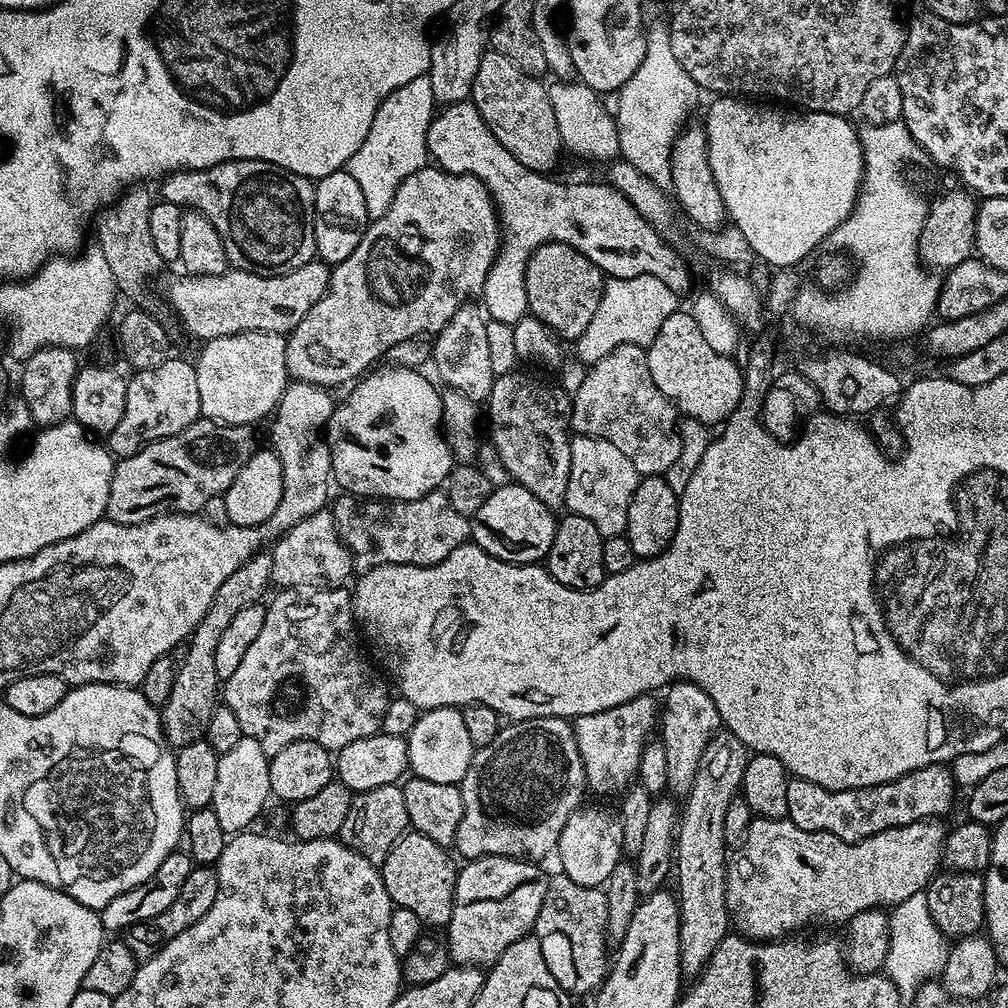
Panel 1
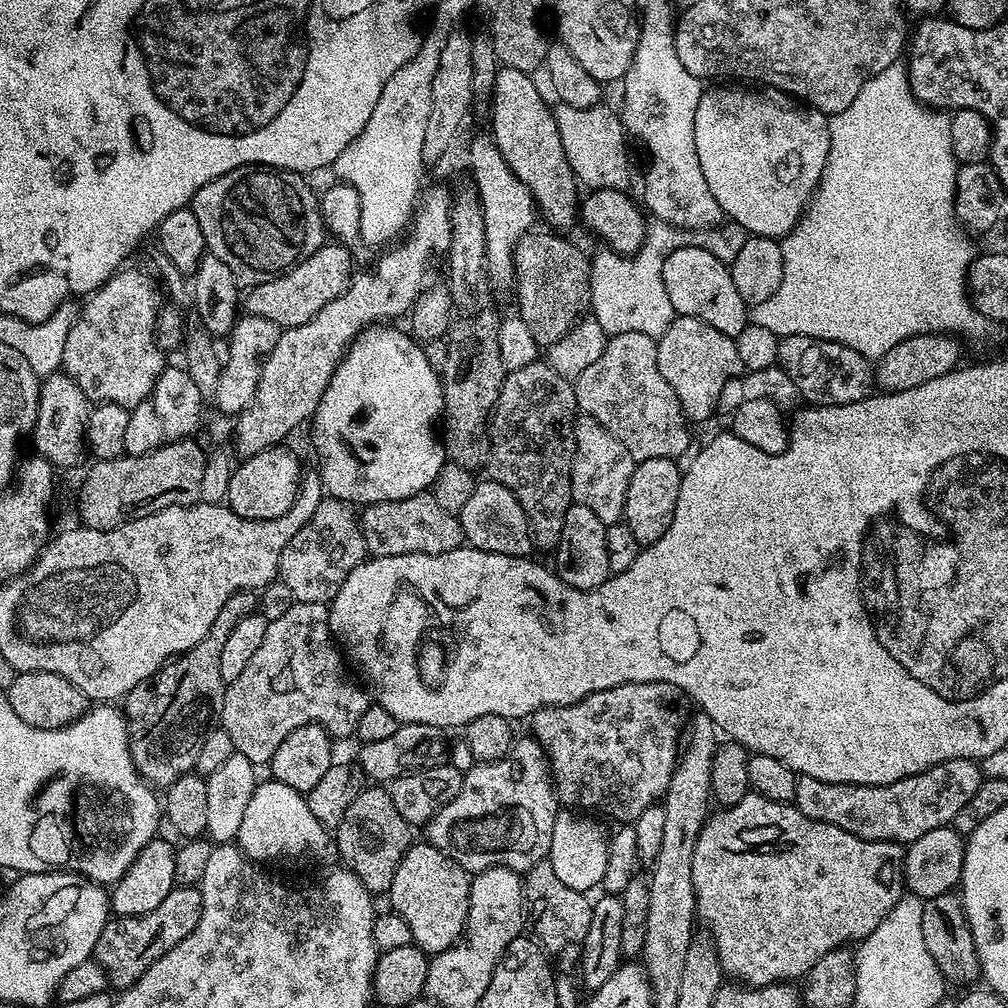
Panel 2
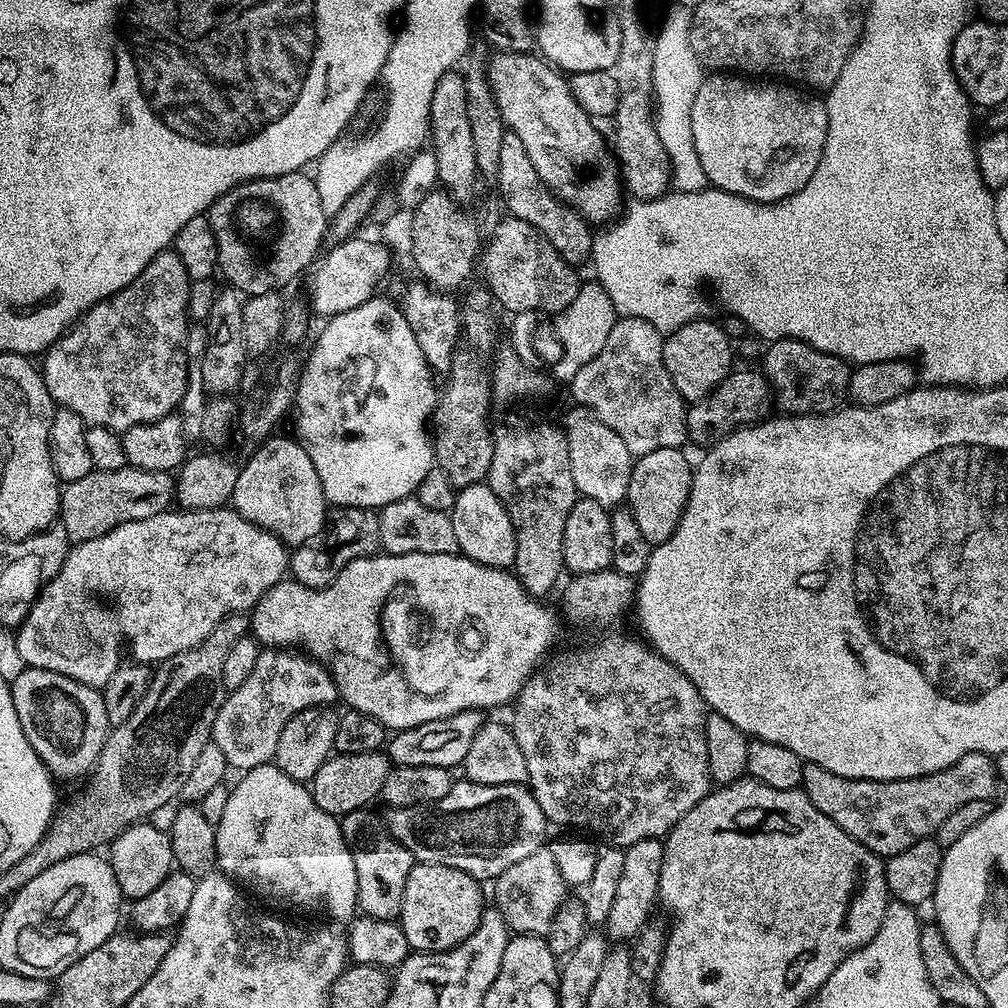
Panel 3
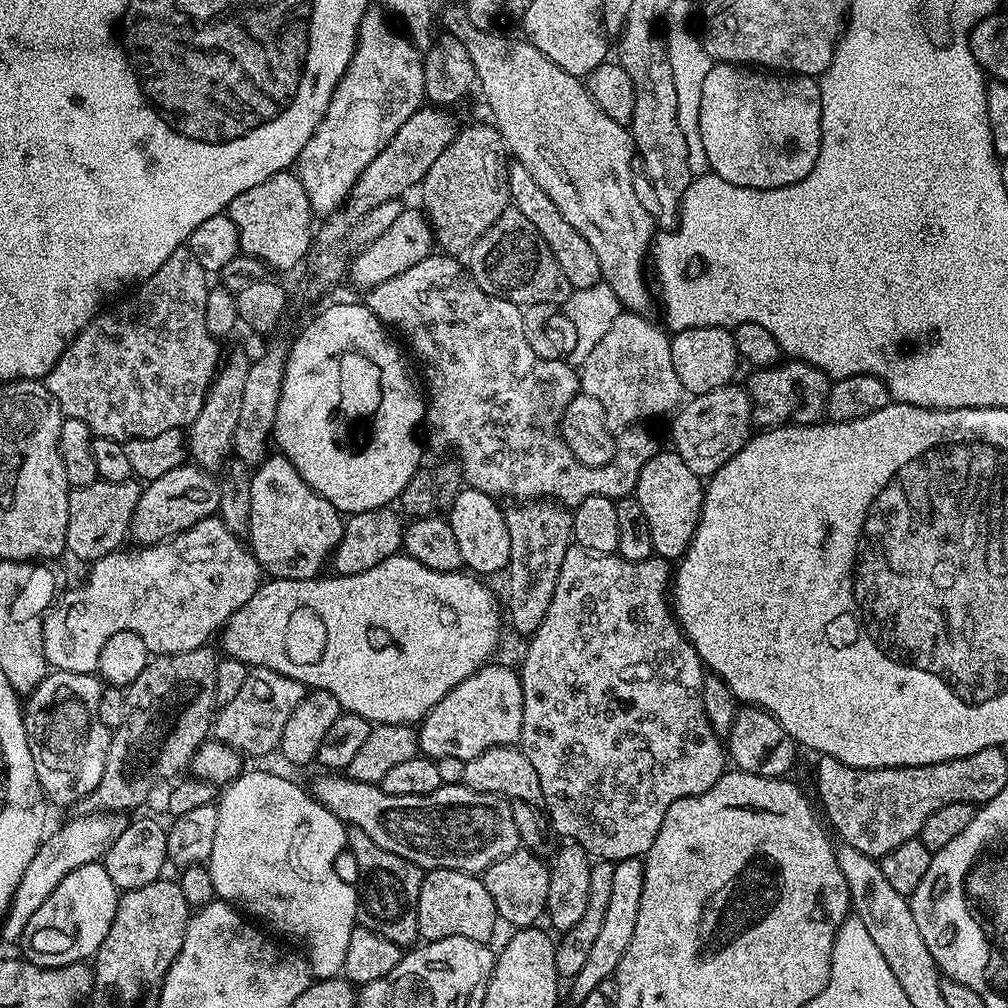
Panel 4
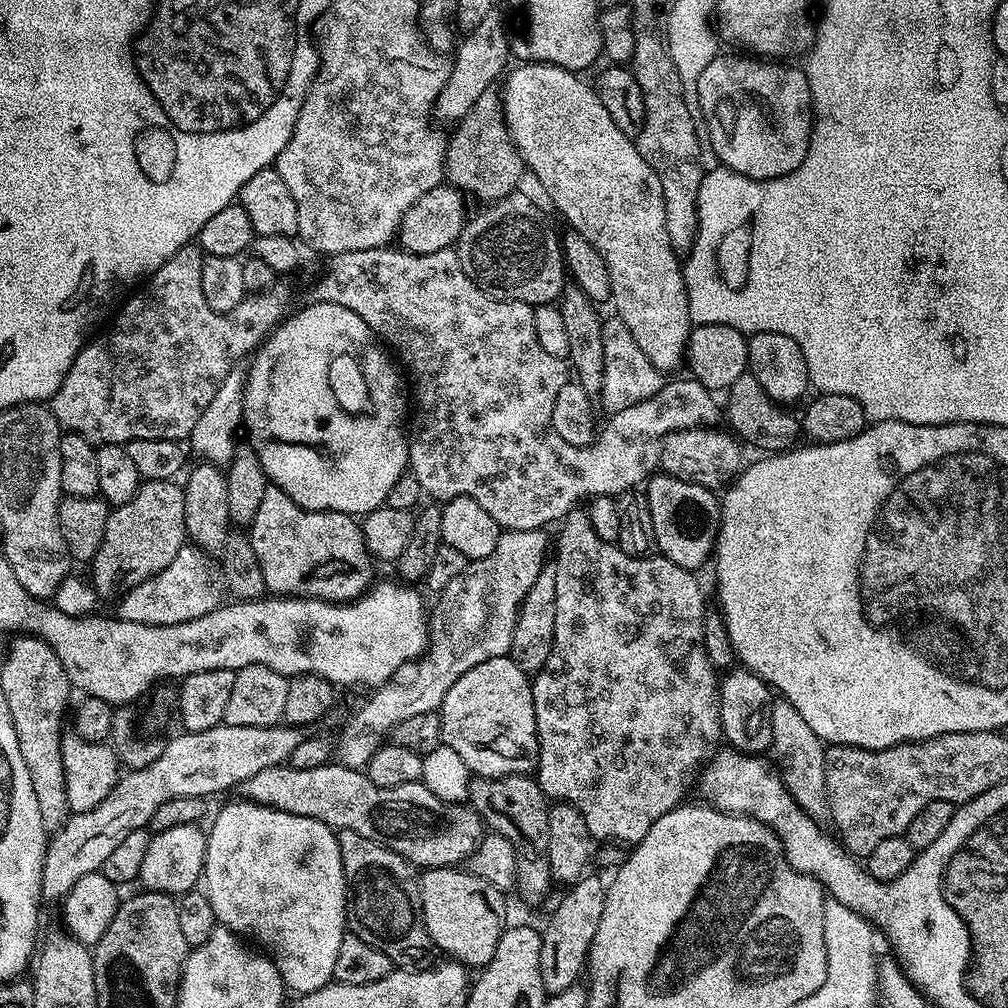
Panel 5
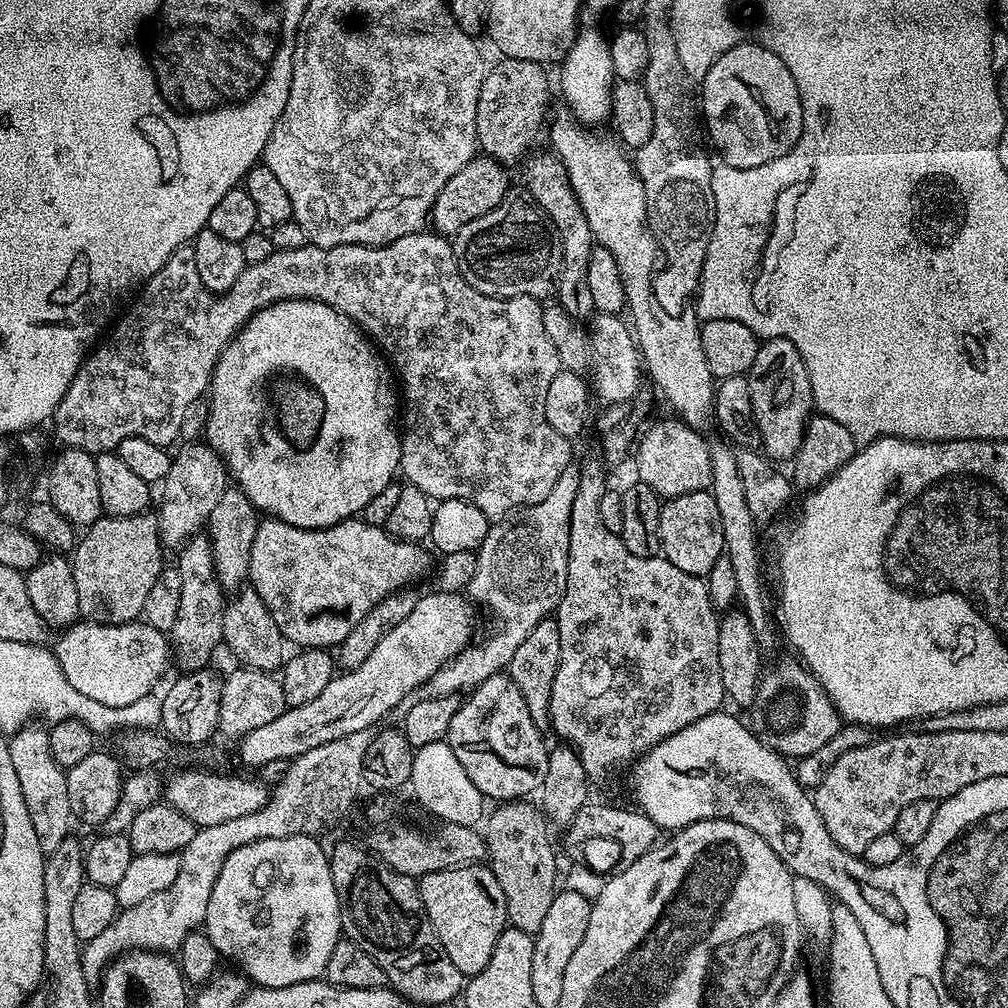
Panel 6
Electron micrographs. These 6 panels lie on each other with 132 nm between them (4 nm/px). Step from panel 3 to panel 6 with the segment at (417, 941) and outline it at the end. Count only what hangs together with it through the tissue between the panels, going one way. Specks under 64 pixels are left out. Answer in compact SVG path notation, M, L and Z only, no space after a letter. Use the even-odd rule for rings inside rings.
M479 863L438 870L419 877L418 883L424 909L438 934L438 942L442 942L442 950L465 978L476 976L490 962L490 954L494 954L494 946L508 924L506 898L498 878L494 878L491 867Z

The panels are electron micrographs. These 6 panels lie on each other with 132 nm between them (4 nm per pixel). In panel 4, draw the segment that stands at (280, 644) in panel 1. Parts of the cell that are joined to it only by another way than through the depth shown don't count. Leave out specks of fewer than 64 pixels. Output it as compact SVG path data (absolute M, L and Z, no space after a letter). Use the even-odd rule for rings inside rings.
M252 668L238 694L234 694L233 700L226 702L215 713L211 735L245 757L275 753L280 746L282 730L286 730L286 722L290 714L294 714L294 706L302 702L305 691L305 685L294 678L286 678L269 668Z

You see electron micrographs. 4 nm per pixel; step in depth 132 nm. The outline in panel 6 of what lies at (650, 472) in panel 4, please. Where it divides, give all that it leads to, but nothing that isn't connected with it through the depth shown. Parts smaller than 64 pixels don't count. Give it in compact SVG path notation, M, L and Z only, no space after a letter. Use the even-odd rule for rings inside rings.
M705 490L702 492L691 492L690 494L682 494L681 496L674 496L668 499L665 499L660 506L660 546L662 549L662 555L665 560L674 562L674 566L678 566L678 570L686 570L686 574L694 574L701 578L707 577L708 572L714 566L714 562L718 562L718 558L722 555L725 555L723 534L722 534L722 521L721 515L718 514L717 503L714 502L711 491Z

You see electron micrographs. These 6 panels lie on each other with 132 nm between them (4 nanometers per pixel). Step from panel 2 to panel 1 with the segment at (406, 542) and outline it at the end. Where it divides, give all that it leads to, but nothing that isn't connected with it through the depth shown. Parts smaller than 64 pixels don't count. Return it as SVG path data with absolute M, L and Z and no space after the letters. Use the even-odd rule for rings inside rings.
M437 490L428 492L422 498L413 500L378 500L364 498L351 494L340 494L330 504L330 511L334 518L334 526L340 535L340 541L348 548L352 555L352 567L361 573L371 568L386 566L387 564L413 564L414 566L430 566L442 562L458 546L469 543L470 520L469 517L458 514L454 506L450 506L447 491Z

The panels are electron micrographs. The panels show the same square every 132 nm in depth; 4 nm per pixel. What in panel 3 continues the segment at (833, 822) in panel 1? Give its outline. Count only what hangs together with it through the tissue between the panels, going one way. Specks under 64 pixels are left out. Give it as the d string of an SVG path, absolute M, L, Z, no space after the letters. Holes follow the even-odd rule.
M975 752L958 758L958 762L941 772L901 780L842 778L830 774L830 770L822 770L822 766L805 763L802 791L830 822L842 826L850 838L862 842L875 856L887 858L906 850L906 846L914 846L914 842L935 837L938 826L958 806L992 800L1001 791L1000 787L1002 781L996 772L995 759L984 752Z

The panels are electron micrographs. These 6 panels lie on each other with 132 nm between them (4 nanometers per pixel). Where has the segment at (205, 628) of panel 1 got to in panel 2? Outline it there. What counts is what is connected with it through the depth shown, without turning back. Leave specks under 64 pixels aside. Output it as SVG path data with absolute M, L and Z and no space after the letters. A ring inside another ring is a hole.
M255 591L230 594L226 598L226 609L232 614L222 614L206 630L206 638L198 642L188 652L175 657L171 665L172 676L176 685L172 688L172 696L163 697L158 711L145 732L131 737L132 761L143 780L157 789L163 790L187 772L195 769L198 762L198 750L202 750L202 742L209 728L219 717L224 701L225 682L221 673L222 649L234 630L234 622L242 622L250 613L257 611Z

